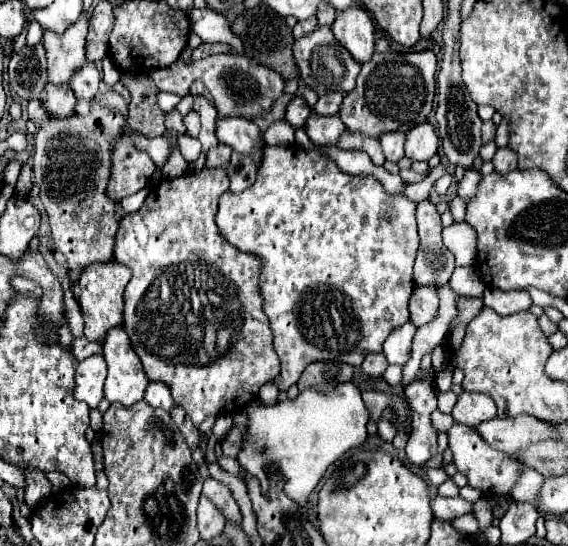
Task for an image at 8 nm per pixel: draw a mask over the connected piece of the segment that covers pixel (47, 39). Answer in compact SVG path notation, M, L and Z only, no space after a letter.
M83 16L71 30L57 36L49 30L43 32L43 46L47 56L49 84L63 86L69 84L75 72L85 64L85 36L87 36L87 16Z

